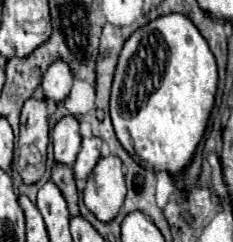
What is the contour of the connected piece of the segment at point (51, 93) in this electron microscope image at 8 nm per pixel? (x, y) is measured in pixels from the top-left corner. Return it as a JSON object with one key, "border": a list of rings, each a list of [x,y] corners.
{"border":[[[56,61],[56,65],[50,65],[48,71],[42,77],[42,97],[46,101],[62,103],[70,89],[72,89],[72,73],[64,61]]]}

